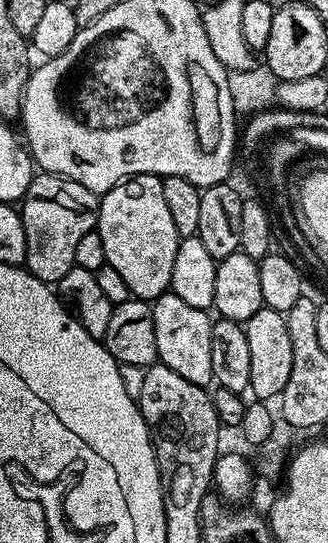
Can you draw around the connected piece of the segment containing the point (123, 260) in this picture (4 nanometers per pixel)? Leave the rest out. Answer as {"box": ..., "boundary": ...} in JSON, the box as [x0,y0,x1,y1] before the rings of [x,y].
{"box":[96,174,178,302],"boundary":[[[143,174],[131,176],[116,184],[110,192],[100,197],[97,210],[96,232],[103,238],[103,254],[105,263],[115,266],[123,282],[127,282],[130,297],[146,302],[159,299],[165,292],[170,291],[171,266],[175,266],[175,250],[177,249],[178,235],[175,222],[171,219],[167,201],[163,198],[162,177]]]}

